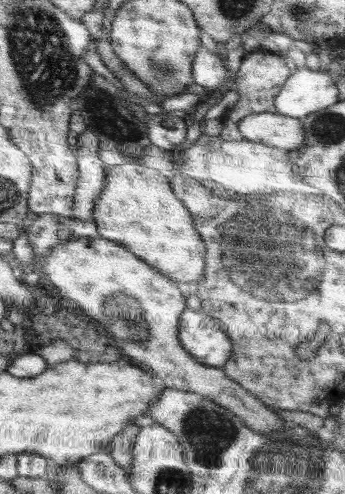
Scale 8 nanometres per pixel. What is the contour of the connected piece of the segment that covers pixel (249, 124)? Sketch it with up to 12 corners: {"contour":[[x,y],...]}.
{"contour":[[250,114],[238,123],[244,140],[293,151],[304,144],[300,119]]}

